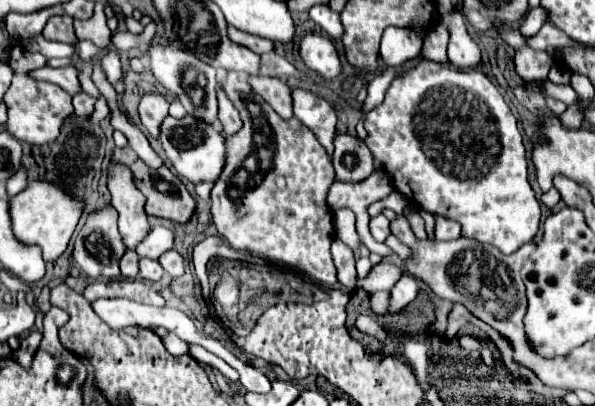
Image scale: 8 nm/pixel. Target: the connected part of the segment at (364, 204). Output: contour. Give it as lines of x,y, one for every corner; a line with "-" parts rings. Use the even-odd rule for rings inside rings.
376,169
368,179
360,183
340,183
334,181
328,191
328,205
332,209
348,207
356,213
356,231
360,235
360,241
378,255
390,255
392,251
384,243
376,243
376,239
370,235
368,221
366,221
366,209
370,203
378,201
389,194
393,184
392,178
383,170

